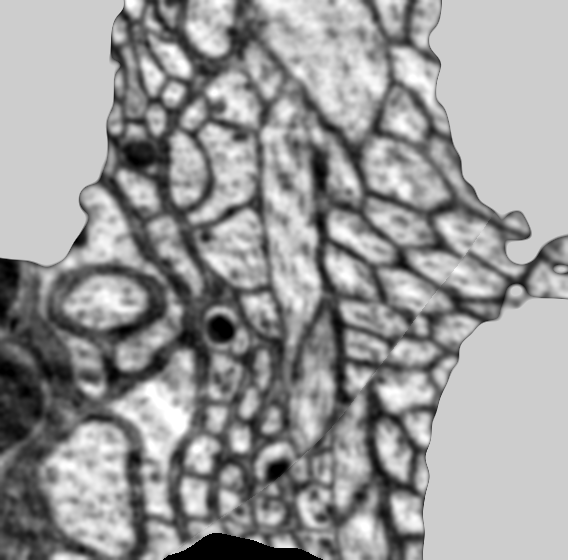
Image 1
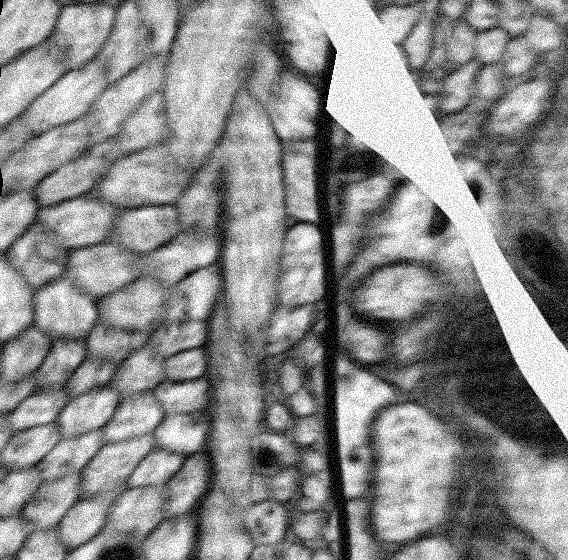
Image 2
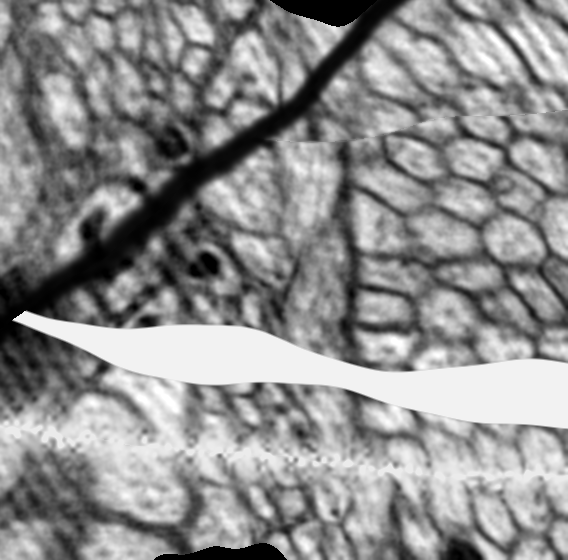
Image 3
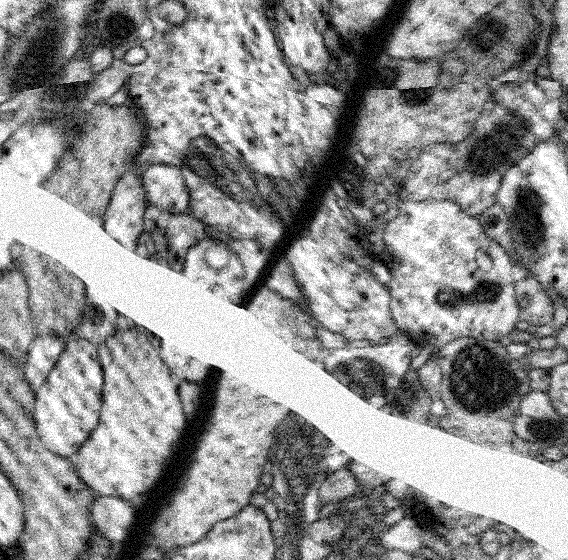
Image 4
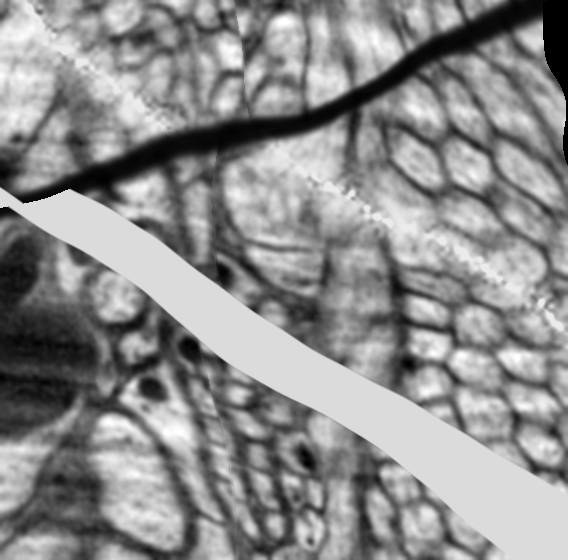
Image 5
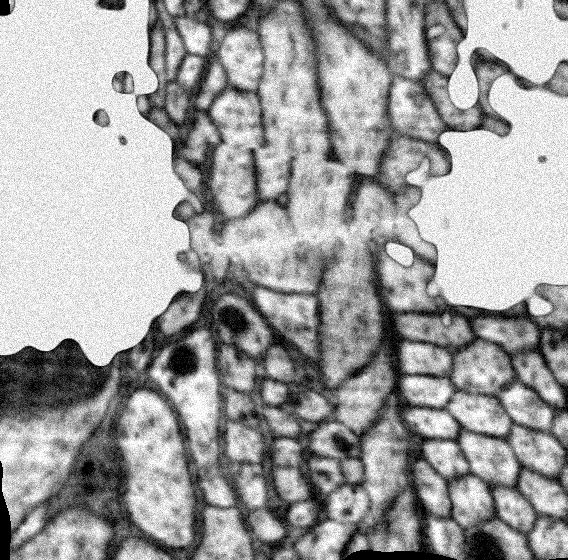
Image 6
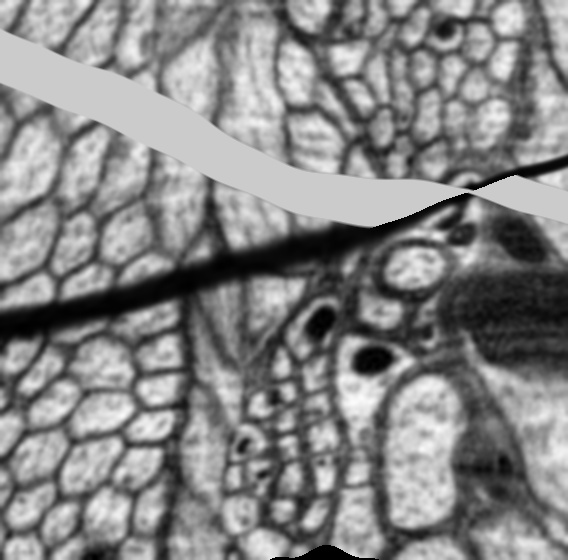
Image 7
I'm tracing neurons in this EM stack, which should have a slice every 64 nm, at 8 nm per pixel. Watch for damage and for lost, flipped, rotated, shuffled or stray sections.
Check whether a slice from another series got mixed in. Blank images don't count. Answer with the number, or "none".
4

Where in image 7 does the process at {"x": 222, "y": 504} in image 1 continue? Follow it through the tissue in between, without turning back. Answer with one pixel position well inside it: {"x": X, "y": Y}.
{"x": 290, "y": 478}

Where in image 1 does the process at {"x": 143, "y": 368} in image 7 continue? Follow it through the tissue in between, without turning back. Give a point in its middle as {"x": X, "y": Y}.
{"x": 359, "y": 347}

